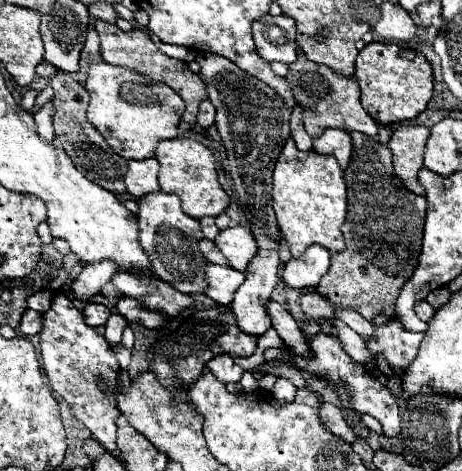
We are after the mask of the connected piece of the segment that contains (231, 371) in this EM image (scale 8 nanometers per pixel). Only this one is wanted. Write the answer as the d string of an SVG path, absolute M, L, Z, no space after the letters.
M229 354L215 356L213 360L209 360L207 368L209 368L211 374L213 374L217 380L221 380L223 384L239 382L239 380L241 380L241 374L243 374L243 368L237 366Z

